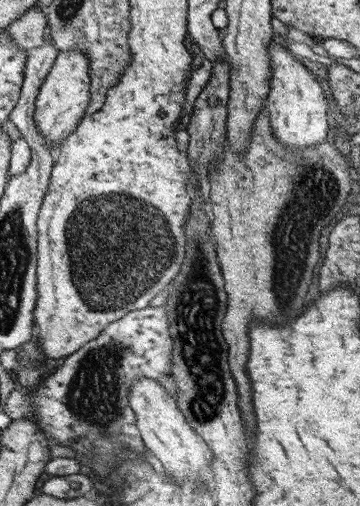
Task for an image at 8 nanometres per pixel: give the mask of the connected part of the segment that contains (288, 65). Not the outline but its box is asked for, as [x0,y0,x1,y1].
[266,39,330,149]

